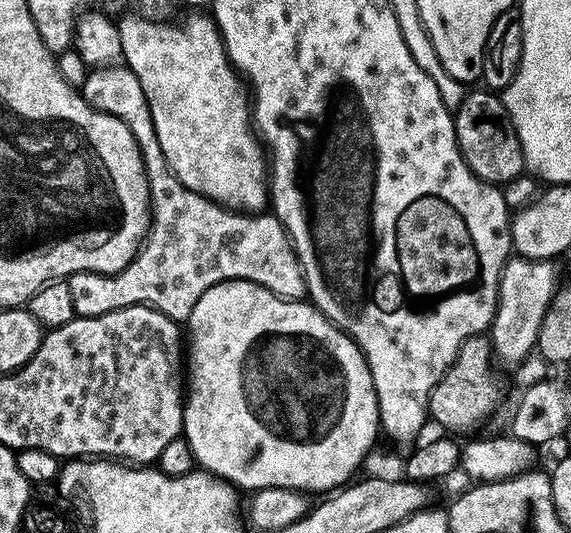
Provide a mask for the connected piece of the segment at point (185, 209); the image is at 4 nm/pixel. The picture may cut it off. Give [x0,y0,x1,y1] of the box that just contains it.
[66,66,308,322]

